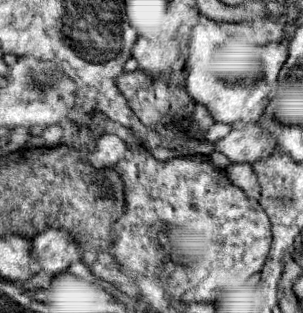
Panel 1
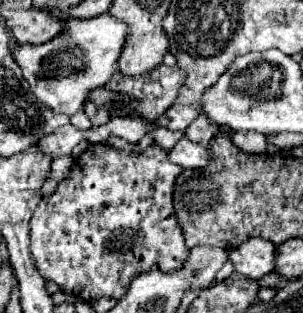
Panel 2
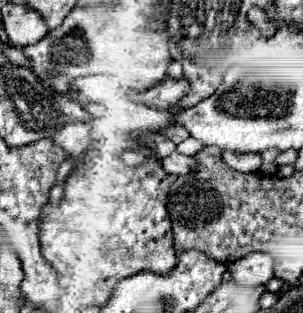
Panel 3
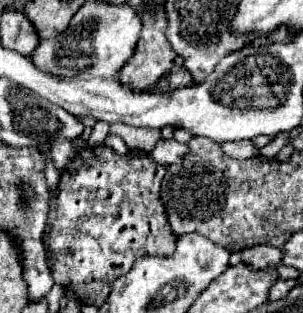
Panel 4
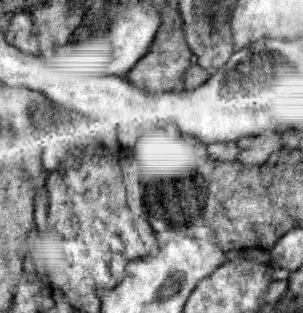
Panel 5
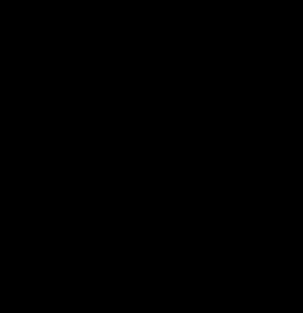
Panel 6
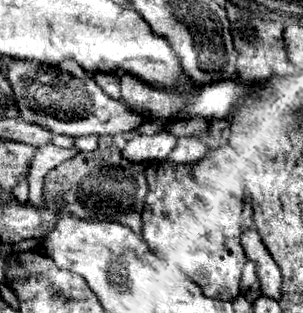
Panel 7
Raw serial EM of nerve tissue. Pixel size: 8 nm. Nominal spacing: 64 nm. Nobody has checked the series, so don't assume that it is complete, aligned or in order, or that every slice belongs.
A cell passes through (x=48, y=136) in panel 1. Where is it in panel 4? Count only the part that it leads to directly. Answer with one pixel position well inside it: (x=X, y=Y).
(x=239, y=151)

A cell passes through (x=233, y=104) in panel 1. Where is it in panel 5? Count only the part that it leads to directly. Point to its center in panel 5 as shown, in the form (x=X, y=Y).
(x=114, y=32)

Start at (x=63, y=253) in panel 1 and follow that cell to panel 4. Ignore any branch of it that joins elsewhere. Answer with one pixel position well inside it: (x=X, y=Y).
(x=262, y=257)

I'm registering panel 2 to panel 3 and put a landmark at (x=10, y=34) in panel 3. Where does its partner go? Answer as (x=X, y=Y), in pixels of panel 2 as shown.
(x=10, y=39)

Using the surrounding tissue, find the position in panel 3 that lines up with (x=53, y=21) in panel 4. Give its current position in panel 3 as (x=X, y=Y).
(x=51, y=16)

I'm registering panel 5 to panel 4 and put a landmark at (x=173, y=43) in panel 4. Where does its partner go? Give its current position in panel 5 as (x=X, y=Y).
(x=189, y=43)

